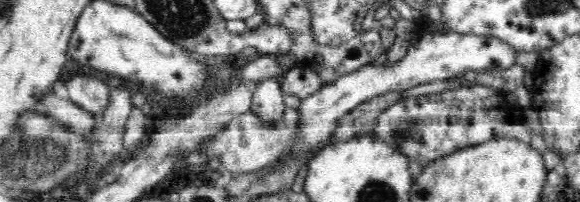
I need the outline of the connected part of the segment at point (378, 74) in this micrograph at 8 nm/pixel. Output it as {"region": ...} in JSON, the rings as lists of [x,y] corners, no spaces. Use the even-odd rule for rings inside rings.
{"region":[[[450,33],[448,36],[424,36],[415,35],[410,41],[406,55],[390,65],[384,65],[378,62],[374,65],[366,65],[362,69],[352,71],[348,75],[340,76],[335,82],[326,82],[320,91],[312,96],[301,100],[298,107],[298,125],[296,133],[289,148],[270,166],[267,167],[271,173],[282,171],[280,161],[284,157],[291,157],[291,161],[303,157],[308,161],[320,153],[332,137],[332,133],[338,129],[339,121],[346,113],[353,111],[357,105],[377,95],[388,93],[388,91],[405,91],[421,83],[430,83],[431,81],[442,81],[460,77],[468,71],[490,71],[490,69],[510,69],[516,65],[516,56],[520,50],[515,49],[506,41],[494,37],[484,37],[478,35],[459,36],[458,33]]]}

